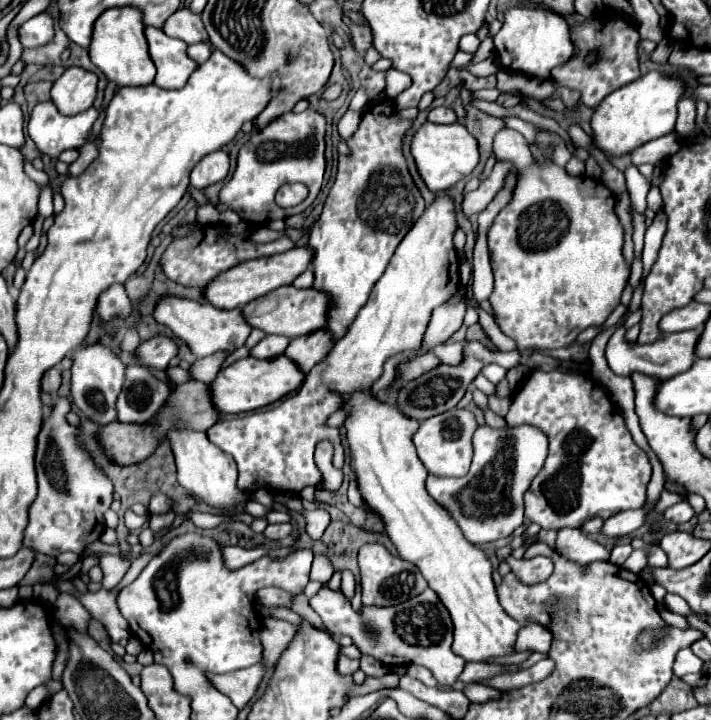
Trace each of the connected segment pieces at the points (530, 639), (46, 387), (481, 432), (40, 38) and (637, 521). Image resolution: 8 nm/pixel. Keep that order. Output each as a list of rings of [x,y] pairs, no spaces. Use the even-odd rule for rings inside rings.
[[[528,625],[518,635],[518,651],[540,651],[546,653],[552,643],[552,633],[546,631],[542,625]]]
[[[56,367],[49,369],[43,375],[41,380],[41,389],[43,392],[55,392],[61,386],[61,371]]]
[[[480,425],[474,433],[474,459],[468,475],[460,479],[434,477],[426,481],[430,497],[442,505],[462,529],[466,541],[480,545],[508,537],[524,523],[524,493],[544,467],[548,437],[534,425],[506,427],[506,431]]]
[[[46,11],[34,15],[20,27],[20,43],[28,49],[48,45],[52,39],[54,39],[54,21]]]
[[[644,507],[640,511],[622,511],[620,515],[612,515],[612,519],[606,519],[600,533],[614,539],[626,537],[644,523],[644,517],[646,517]]]

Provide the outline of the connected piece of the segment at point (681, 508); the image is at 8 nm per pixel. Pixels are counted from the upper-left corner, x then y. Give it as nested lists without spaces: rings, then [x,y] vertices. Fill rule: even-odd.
[[[680,501],[680,503],[676,503],[674,507],[670,507],[670,509],[666,509],[666,513],[664,513],[664,517],[666,517],[666,521],[672,521],[672,523],[686,523],[686,521],[690,521],[690,517],[694,515],[694,509],[690,507],[690,503],[688,501]]]

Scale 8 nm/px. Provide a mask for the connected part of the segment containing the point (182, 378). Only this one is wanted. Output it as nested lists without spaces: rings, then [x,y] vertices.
[[[168,367],[168,369],[166,369],[166,377],[170,377],[172,383],[176,383],[176,385],[186,383],[186,381],[190,379],[188,371],[184,371],[184,369],[180,369],[180,367]]]

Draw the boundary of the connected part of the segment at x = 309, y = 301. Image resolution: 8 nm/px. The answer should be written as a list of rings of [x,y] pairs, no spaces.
[[[286,285],[244,305],[242,315],[252,329],[260,329],[266,335],[284,335],[292,339],[322,329],[326,325],[326,309],[328,299],[324,293],[320,295],[316,289],[296,289],[292,285]]]

